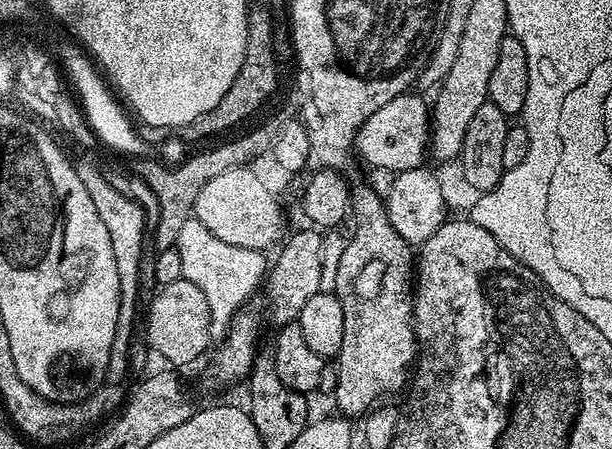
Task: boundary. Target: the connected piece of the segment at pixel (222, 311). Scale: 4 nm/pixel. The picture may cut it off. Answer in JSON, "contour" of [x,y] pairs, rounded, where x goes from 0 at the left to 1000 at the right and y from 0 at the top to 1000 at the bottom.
{"contour":[[[317,483],[302,492],[286,548],[296,563],[299,619],[315,626],[342,677],[342,742],[346,757],[358,759],[369,748],[384,704],[399,690],[410,655],[425,646],[440,601],[440,577],[428,559],[394,555],[394,546],[373,546],[361,528],[348,528],[328,492]]]}

